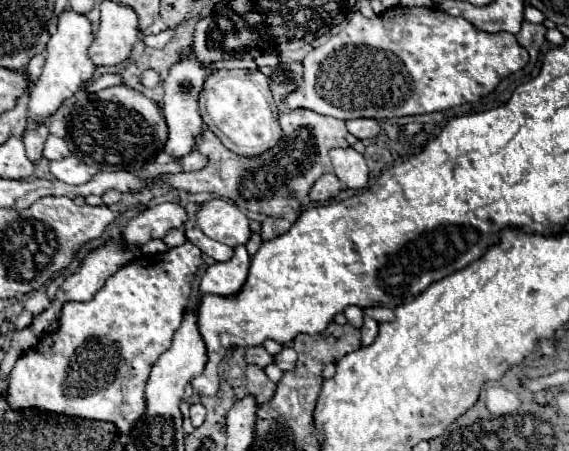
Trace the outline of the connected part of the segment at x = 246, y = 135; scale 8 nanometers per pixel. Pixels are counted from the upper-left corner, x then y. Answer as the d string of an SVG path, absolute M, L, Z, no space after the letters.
M219 69L207 77L199 95L199 111L205 125L225 143L227 149L243 157L255 157L275 147L281 139L277 107L271 97L269 79L261 71Z

